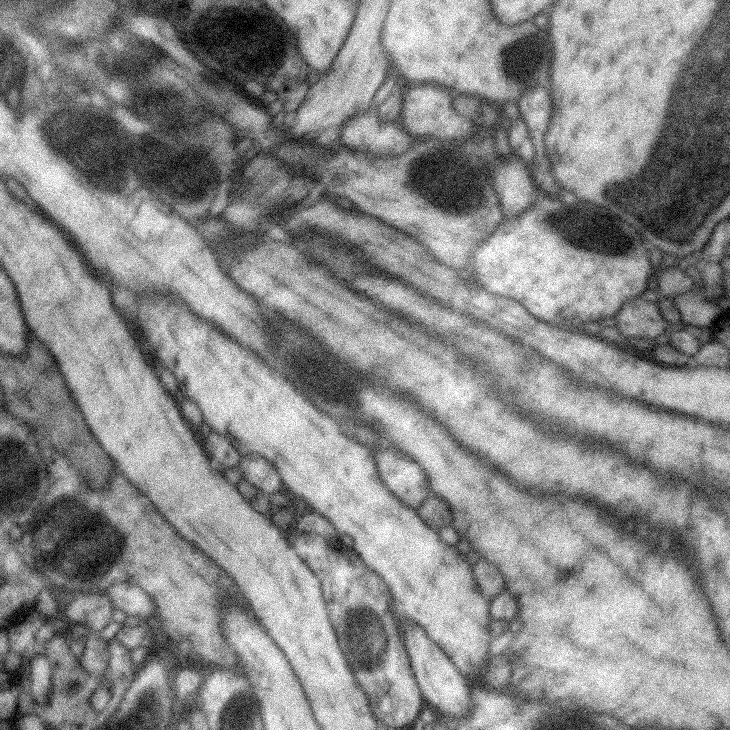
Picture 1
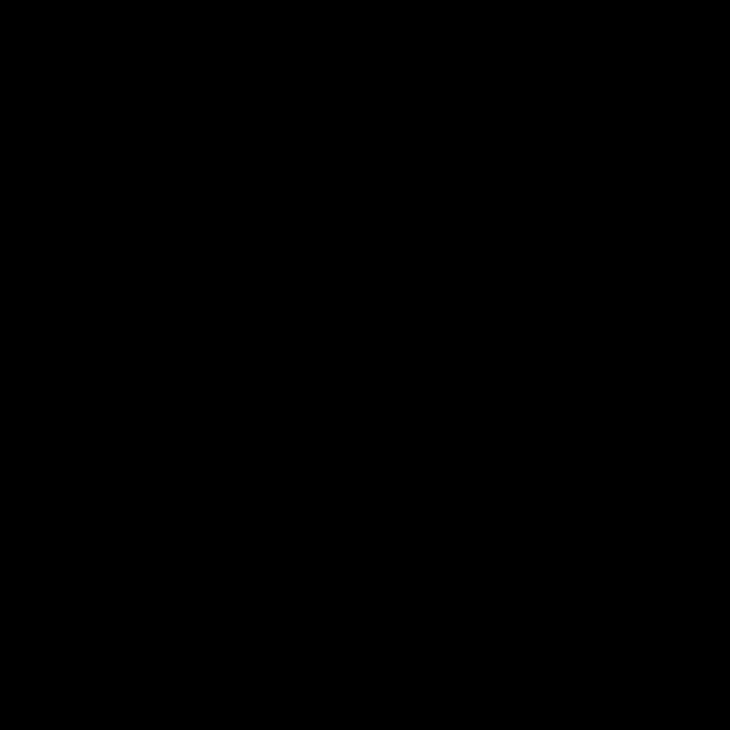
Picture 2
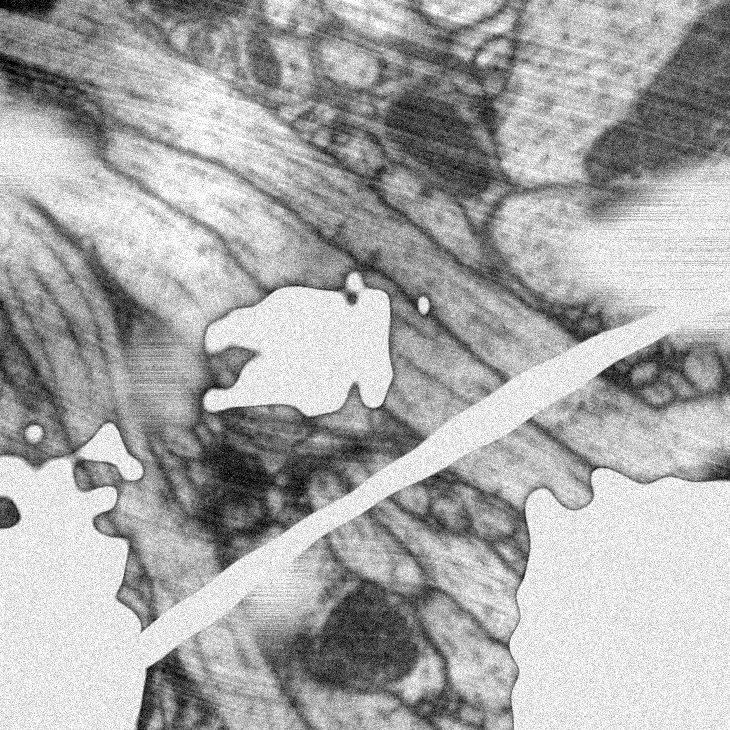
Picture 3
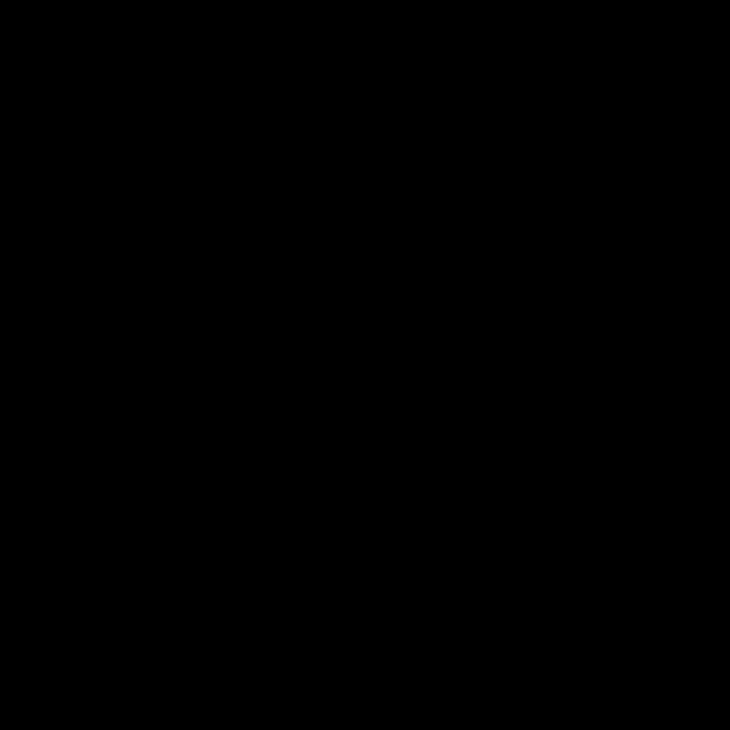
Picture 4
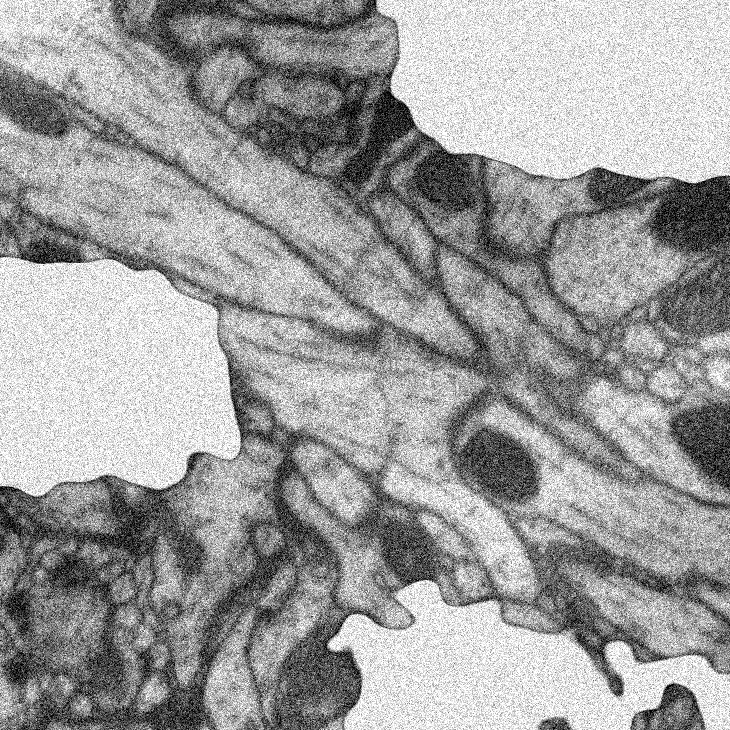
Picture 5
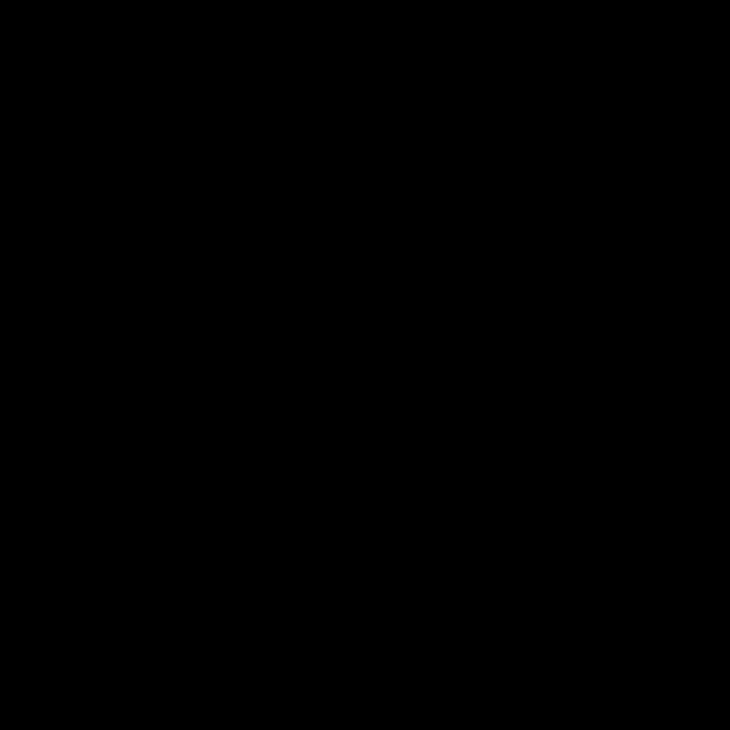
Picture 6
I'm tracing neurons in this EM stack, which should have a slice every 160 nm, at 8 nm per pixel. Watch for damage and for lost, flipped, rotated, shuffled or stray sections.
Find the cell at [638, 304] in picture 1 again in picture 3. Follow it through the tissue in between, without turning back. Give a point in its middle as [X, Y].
[627, 314]

